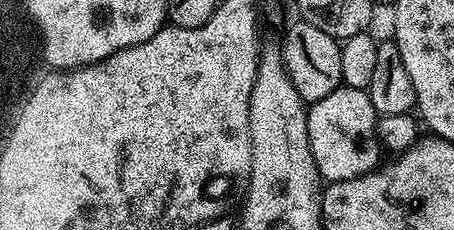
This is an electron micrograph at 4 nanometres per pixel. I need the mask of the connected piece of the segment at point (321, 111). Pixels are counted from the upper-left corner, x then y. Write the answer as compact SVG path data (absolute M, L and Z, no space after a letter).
M344 84L323 100L308 107L307 136L311 156L315 158L318 175L326 183L342 182L372 174L382 165L383 147L377 137L377 109L371 104L368 93Z

